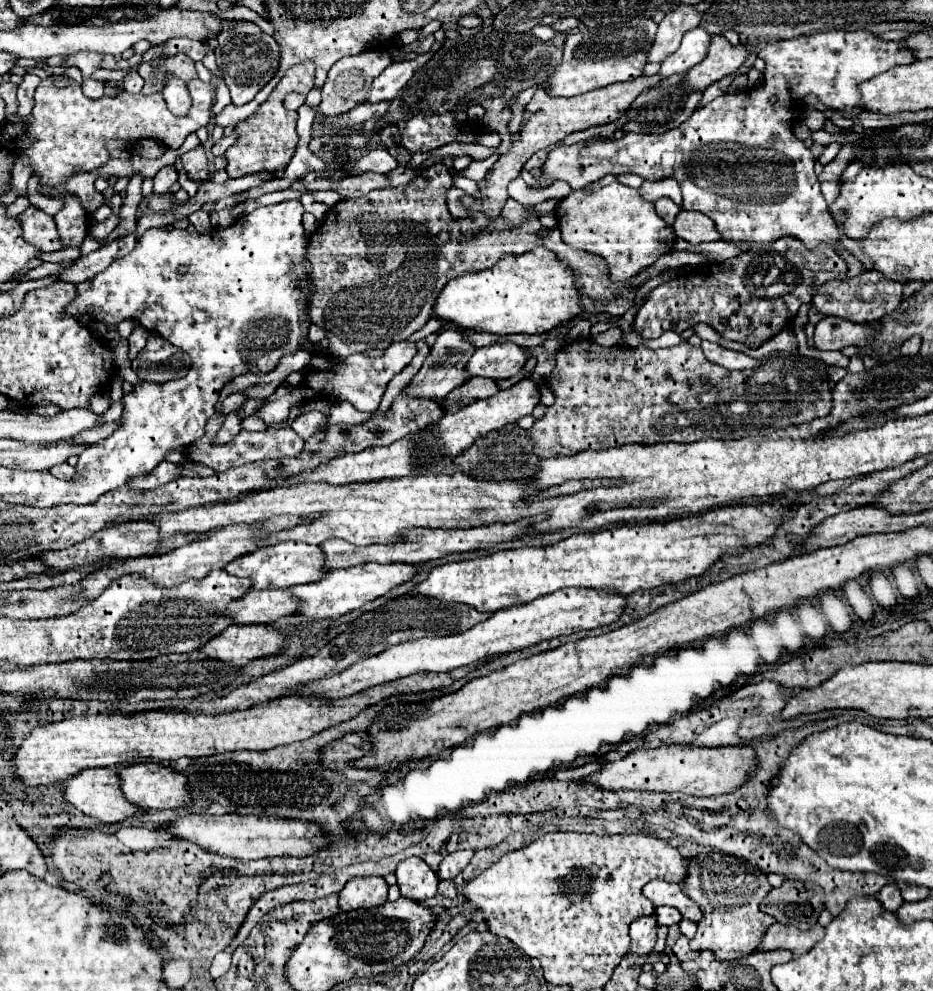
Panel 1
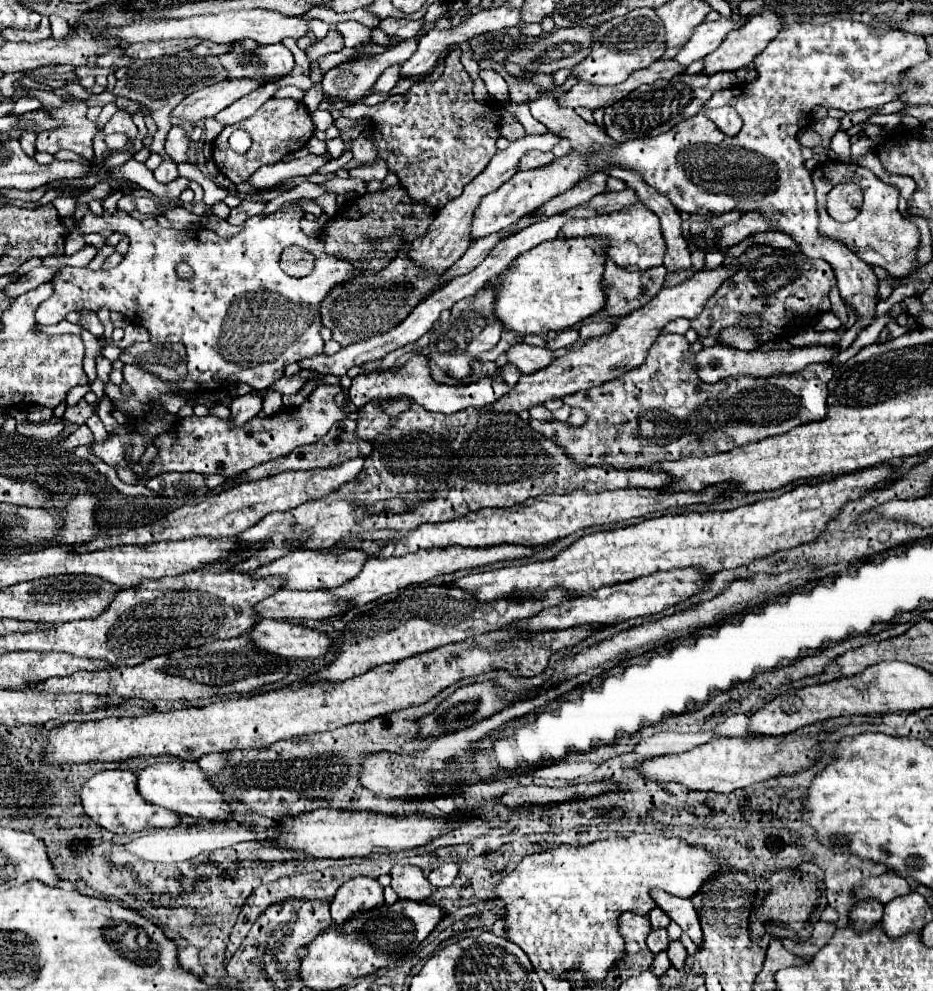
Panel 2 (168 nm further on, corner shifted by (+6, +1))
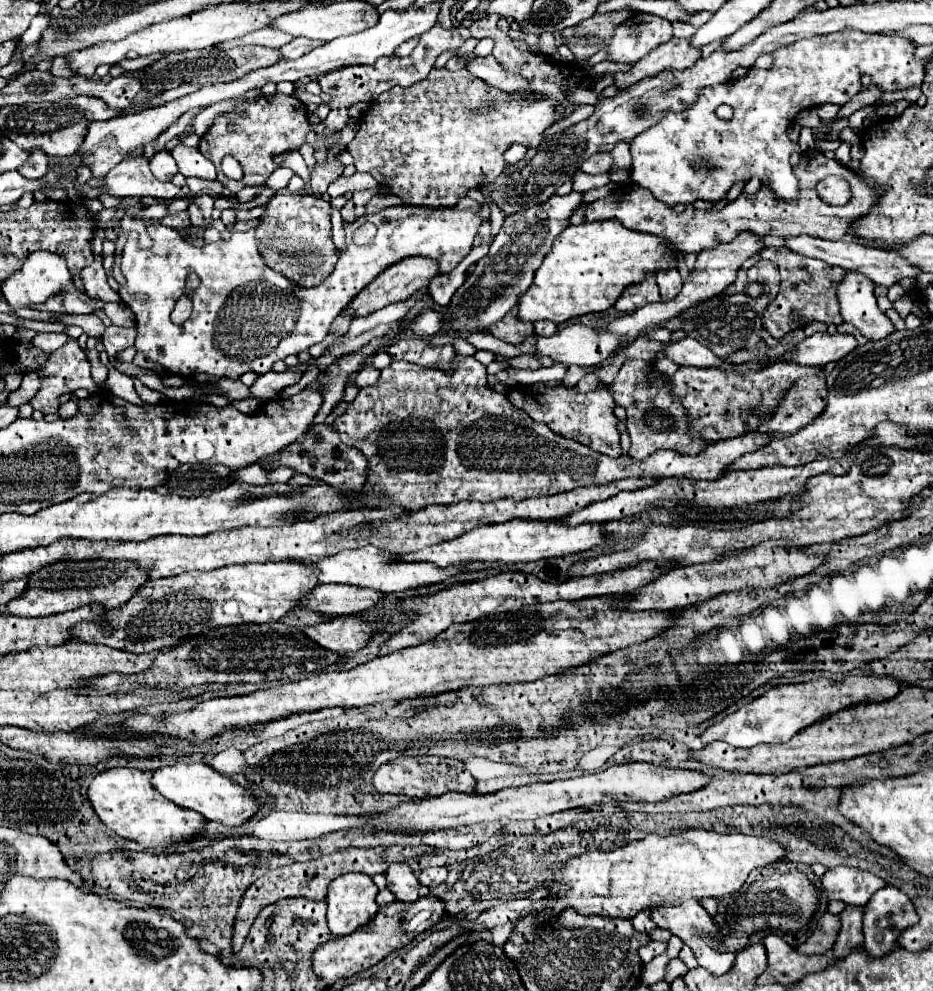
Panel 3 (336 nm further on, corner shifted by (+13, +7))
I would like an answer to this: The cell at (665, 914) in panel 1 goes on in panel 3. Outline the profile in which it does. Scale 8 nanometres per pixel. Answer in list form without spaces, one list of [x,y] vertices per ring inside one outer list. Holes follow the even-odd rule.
[[[643,910],[643,912],[639,912],[639,914],[631,920],[637,932],[651,932],[653,928],[657,928],[655,922],[651,922],[651,916],[649,916],[649,914],[651,914],[649,910]]]

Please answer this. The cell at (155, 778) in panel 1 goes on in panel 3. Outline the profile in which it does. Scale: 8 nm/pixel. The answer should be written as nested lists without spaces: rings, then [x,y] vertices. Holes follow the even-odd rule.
[[[179,762],[179,764],[167,766],[167,768],[159,768],[159,770],[153,772],[151,784],[165,798],[169,798],[171,802],[175,802],[177,806],[191,808],[191,810],[203,814],[207,820],[221,822],[221,824],[225,824],[229,828],[243,826],[261,808],[261,804],[257,802],[257,798],[251,792],[247,792],[235,780],[231,780],[231,778],[215,772],[209,764],[183,764],[183,762]]]

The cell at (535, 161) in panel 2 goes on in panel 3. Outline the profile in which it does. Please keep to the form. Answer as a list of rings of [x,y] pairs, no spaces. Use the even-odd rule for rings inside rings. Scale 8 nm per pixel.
[[[497,14],[479,16],[477,20],[473,20],[473,24],[469,26],[471,38],[493,38],[495,45],[492,55],[495,60],[507,72],[527,78],[527,90],[523,94],[507,94],[495,86],[487,86],[487,82],[475,78],[467,70],[449,72],[447,68],[433,68],[431,74],[415,86],[395,86],[393,90],[383,92],[379,98],[375,98],[375,102],[369,104],[367,112],[361,116],[361,128],[353,142],[347,146],[349,154],[355,158],[355,168],[359,172],[371,174],[379,184],[391,188],[391,192],[399,196],[403,204],[429,208],[455,206],[461,198],[467,196],[469,190],[493,182],[505,170],[507,162],[503,154],[511,144],[519,142],[531,148],[537,148],[541,144],[545,130],[559,122],[559,114],[555,114],[555,102],[563,102],[563,106],[567,106],[567,114],[563,114],[565,118],[575,110],[577,104],[567,100],[565,88],[585,88],[579,86],[579,74],[583,74],[583,68],[575,62],[561,62],[545,54],[517,50],[511,38],[507,38],[505,34],[499,36],[497,20]]]

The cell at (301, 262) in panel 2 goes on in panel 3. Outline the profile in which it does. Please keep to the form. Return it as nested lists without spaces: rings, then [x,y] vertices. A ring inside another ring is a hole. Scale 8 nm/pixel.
[[[287,188],[277,190],[267,202],[259,224],[263,224],[257,234],[259,254],[263,254],[263,260],[273,270],[295,282],[295,286],[319,286],[335,268],[339,252],[331,240],[331,206],[327,200],[303,192],[289,192]]]

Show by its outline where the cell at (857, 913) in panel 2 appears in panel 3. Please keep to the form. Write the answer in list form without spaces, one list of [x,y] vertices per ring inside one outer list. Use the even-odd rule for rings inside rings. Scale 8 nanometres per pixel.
[[[847,906],[843,910],[843,914],[841,914],[841,932],[839,932],[837,944],[833,946],[833,960],[845,958],[845,954],[851,954],[851,950],[861,948],[861,944],[863,944],[861,920],[863,920],[863,908]]]

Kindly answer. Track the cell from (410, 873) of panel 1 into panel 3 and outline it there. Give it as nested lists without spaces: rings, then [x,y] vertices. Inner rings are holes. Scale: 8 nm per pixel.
[[[391,864],[387,870],[387,888],[399,902],[415,902],[419,898],[421,884],[409,866]]]

